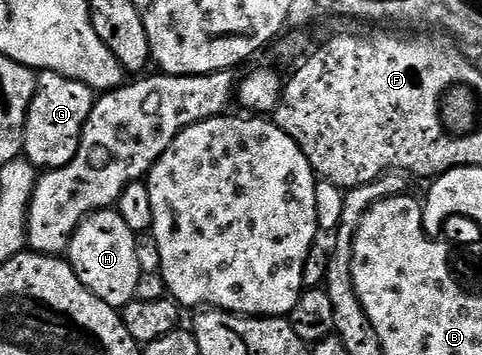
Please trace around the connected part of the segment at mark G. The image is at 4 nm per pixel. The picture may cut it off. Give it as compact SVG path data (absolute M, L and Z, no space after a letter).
M53 70L39 71L36 76L34 100L26 116L23 157L40 172L57 170L70 164L70 160L74 160L78 152L86 120L96 99L97 95L91 88L78 80L67 78Z

